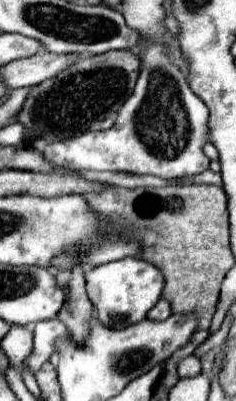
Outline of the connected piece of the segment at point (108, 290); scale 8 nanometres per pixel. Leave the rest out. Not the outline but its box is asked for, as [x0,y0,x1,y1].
[87,257,163,329]

